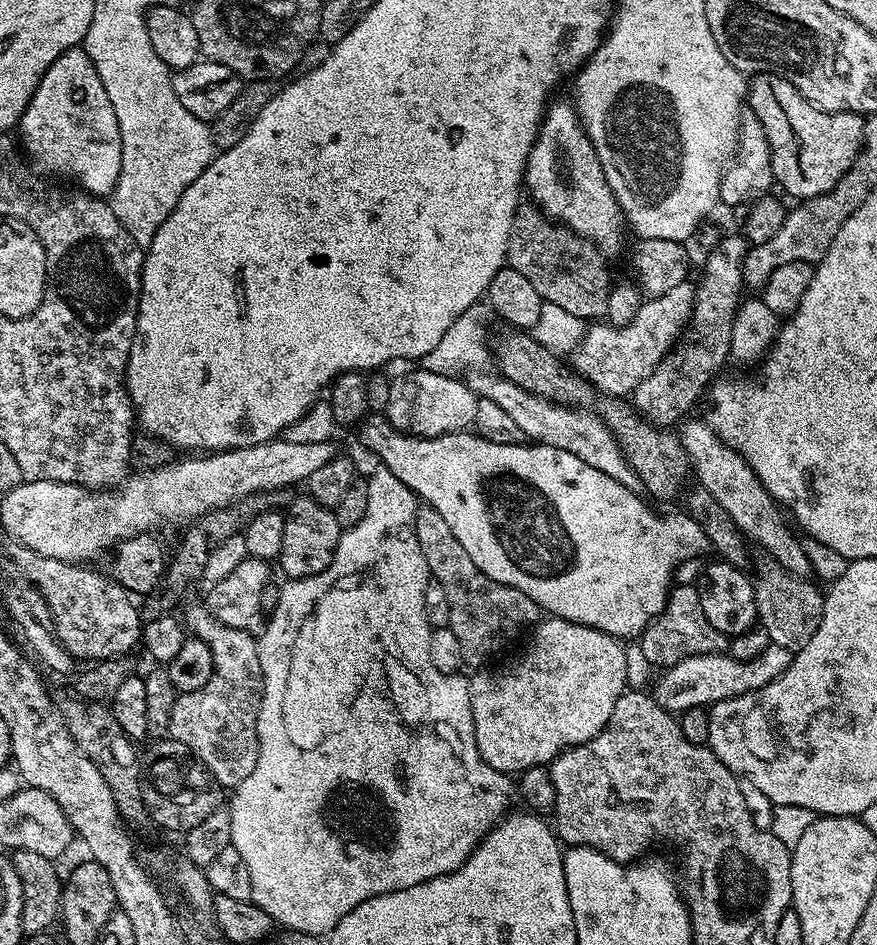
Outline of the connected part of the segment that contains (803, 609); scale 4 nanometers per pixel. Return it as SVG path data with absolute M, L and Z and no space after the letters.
M761 555L761 560L755 561L754 583L756 586L756 601L758 602L758 624L766 630L771 643L782 646L793 654L802 650L810 638L818 630L824 617L825 593L819 592L811 583L811 579L790 574L771 556Z

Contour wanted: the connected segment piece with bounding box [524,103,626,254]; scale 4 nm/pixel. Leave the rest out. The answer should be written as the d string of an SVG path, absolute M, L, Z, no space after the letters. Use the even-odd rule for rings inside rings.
M553 103L544 113L540 133L528 155L524 182L527 195L532 195L533 202L541 208L537 209L547 219L591 240L605 253L619 250L626 233L624 212L606 182L606 174L602 174L602 162L598 162L598 154L571 103Z

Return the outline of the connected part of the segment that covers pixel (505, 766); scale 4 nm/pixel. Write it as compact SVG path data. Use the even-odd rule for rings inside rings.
M555 618L541 619L532 634L532 641L521 656L493 672L473 671L476 673L471 673L468 682L480 757L499 772L519 774L551 765L561 752L594 738L604 729L610 714L614 714L614 702L626 690L628 660L617 637L607 636L585 624Z

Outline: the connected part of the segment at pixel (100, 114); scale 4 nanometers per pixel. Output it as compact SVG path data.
M83 47L66 50L51 64L46 74L42 74L42 82L38 82L38 90L34 90L20 119L19 132L23 151L28 151L46 171L61 176L64 179L61 181L81 184L76 186L97 198L107 197L115 190L122 167L122 138L119 136L118 119L114 107L110 106L106 86L102 86L102 78L98 78L98 70L84 53Z

